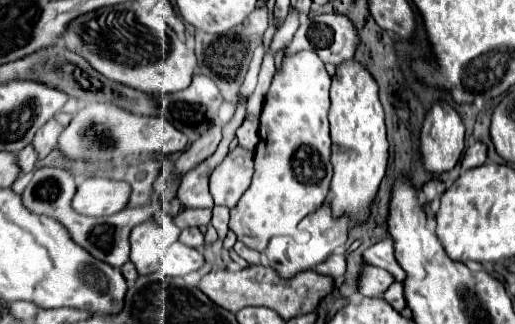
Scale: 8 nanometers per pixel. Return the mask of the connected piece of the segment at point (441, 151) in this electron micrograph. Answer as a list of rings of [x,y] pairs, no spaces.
[[[435,103],[427,111],[421,129],[423,165],[431,173],[451,171],[465,147],[465,123],[461,115],[447,105]]]

